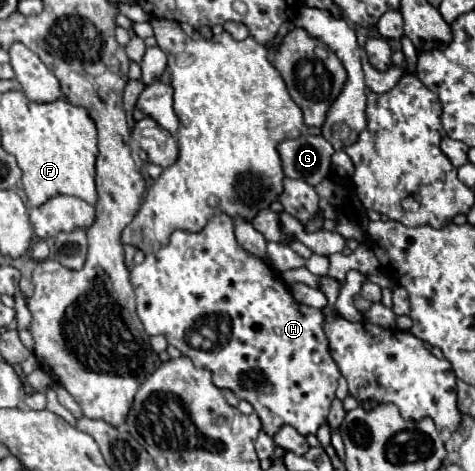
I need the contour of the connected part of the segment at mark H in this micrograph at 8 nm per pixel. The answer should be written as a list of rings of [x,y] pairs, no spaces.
[[[221,216],[217,220],[209,220],[207,226],[201,230],[201,232],[185,232],[185,230],[177,230],[171,234],[169,238],[169,244],[163,246],[159,252],[155,254],[147,254],[145,262],[139,264],[139,266],[133,266],[131,272],[131,284],[133,284],[133,290],[137,294],[137,316],[141,318],[143,322],[143,328],[149,336],[153,334],[161,334],[167,338],[167,342],[171,346],[175,346],[183,356],[191,358],[193,364],[197,368],[207,368],[211,374],[213,374],[213,384],[217,388],[229,388],[237,398],[241,400],[247,400],[257,416],[261,418],[261,424],[263,424],[263,430],[269,434],[269,436],[275,436],[275,432],[279,432],[281,426],[289,424],[293,428],[297,428],[297,431],[307,436],[309,434],[316,434],[317,430],[325,422],[327,422],[327,412],[331,408],[331,402],[335,398],[335,390],[337,390],[337,380],[341,376],[337,364],[333,362],[331,354],[329,354],[329,346],[327,346],[327,336],[321,328],[323,324],[323,314],[317,310],[317,308],[311,308],[311,306],[303,306],[299,302],[295,302],[295,298],[291,296],[291,292],[287,290],[287,284],[281,282],[281,278],[275,276],[275,272],[263,264],[257,256],[249,254],[247,250],[243,250],[237,240],[235,240],[235,232],[233,232],[233,220],[231,216]]]

